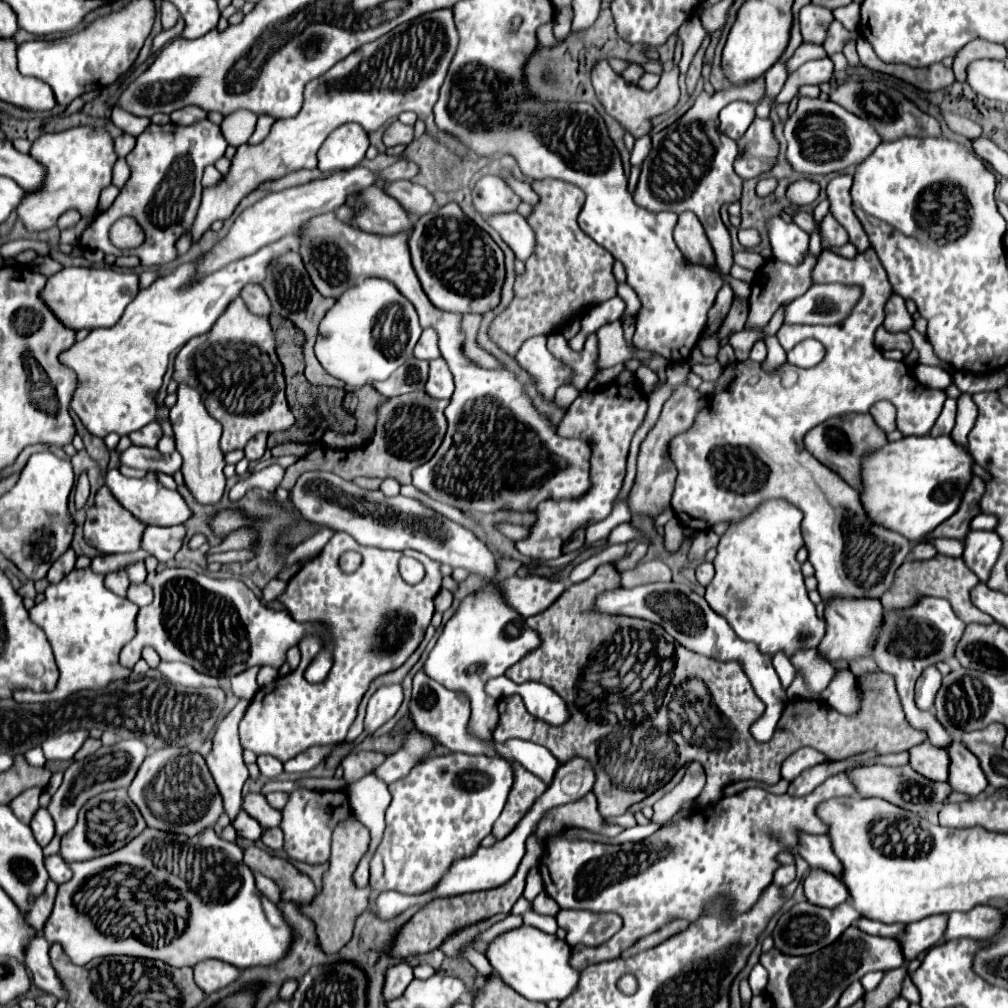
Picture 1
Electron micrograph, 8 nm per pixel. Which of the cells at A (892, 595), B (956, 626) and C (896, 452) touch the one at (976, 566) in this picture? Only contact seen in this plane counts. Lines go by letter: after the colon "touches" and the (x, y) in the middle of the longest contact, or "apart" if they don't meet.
A: touches (969, 568)
B: apart
C: touches (962, 549)

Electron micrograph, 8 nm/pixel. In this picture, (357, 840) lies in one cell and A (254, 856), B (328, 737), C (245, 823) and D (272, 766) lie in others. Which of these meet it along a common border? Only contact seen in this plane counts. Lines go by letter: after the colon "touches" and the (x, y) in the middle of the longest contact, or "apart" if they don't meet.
A: touches (309, 900)
B: apart
C: apart
D: apart

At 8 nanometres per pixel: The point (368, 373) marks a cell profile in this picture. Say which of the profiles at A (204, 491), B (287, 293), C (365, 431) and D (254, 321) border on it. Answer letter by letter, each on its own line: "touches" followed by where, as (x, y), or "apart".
A: apart
B: touches (315, 354)
C: touches (364, 385)
D: apart

